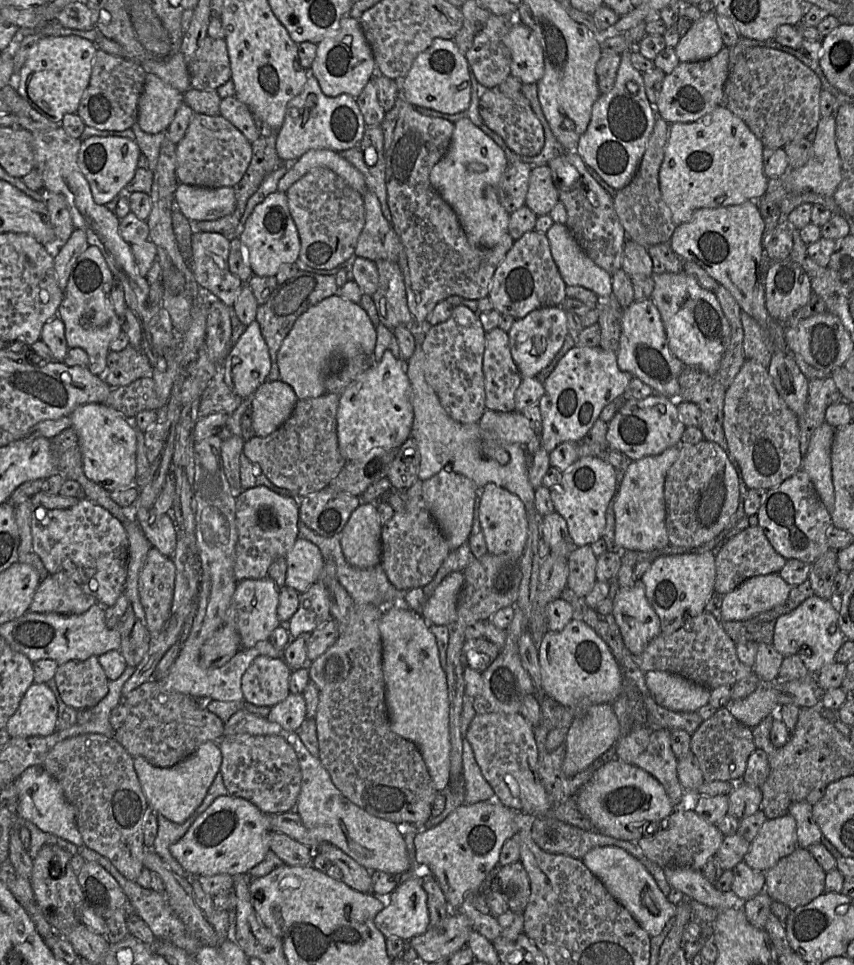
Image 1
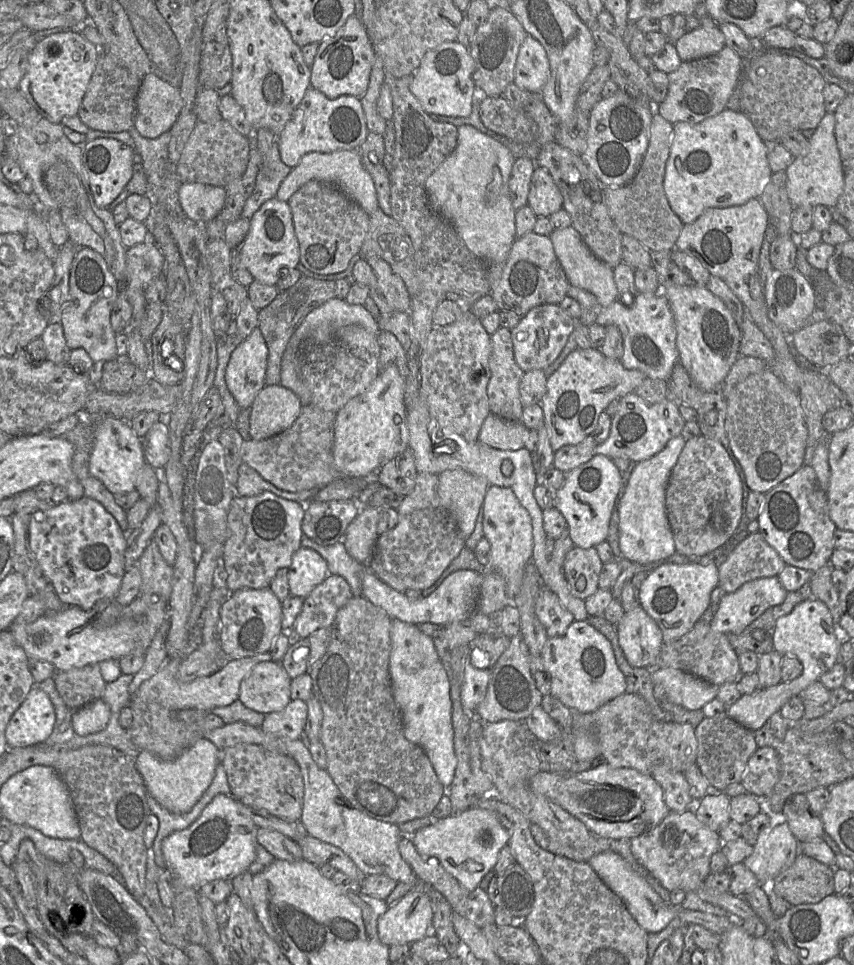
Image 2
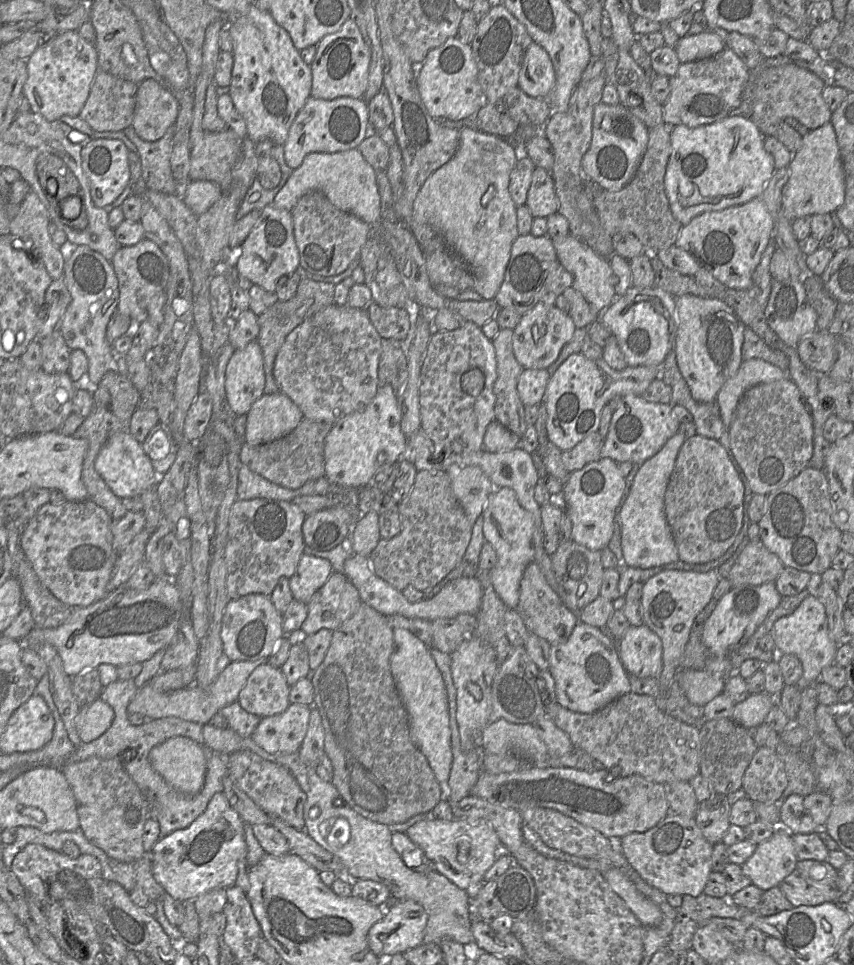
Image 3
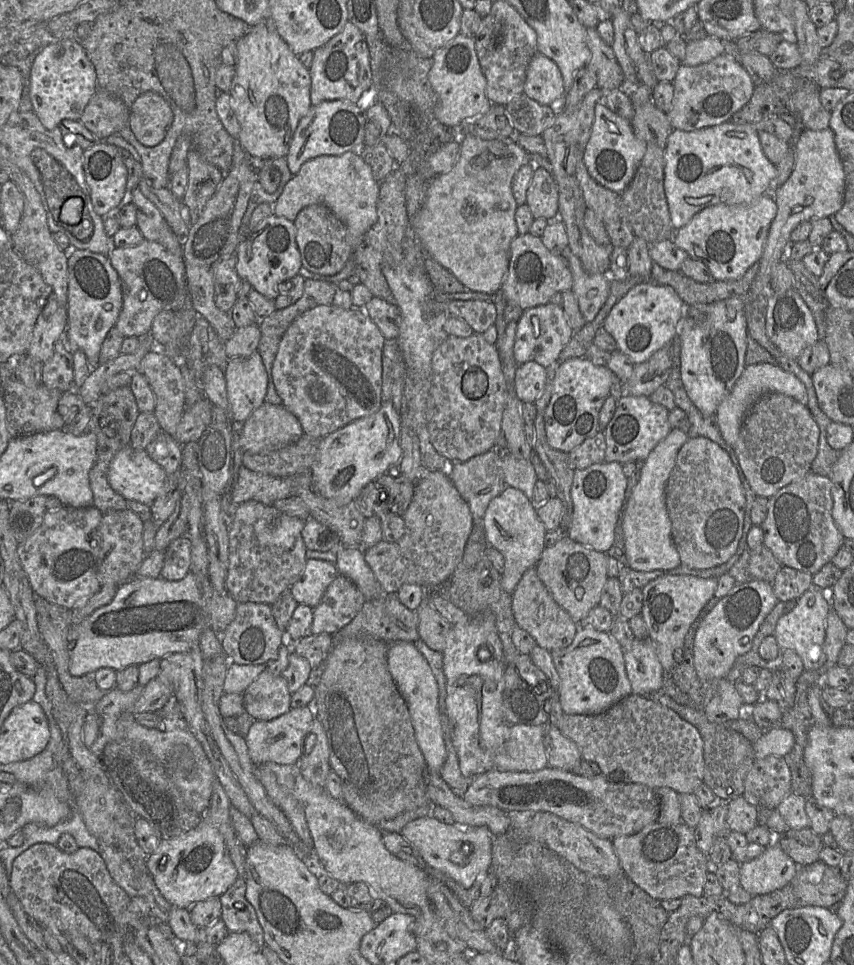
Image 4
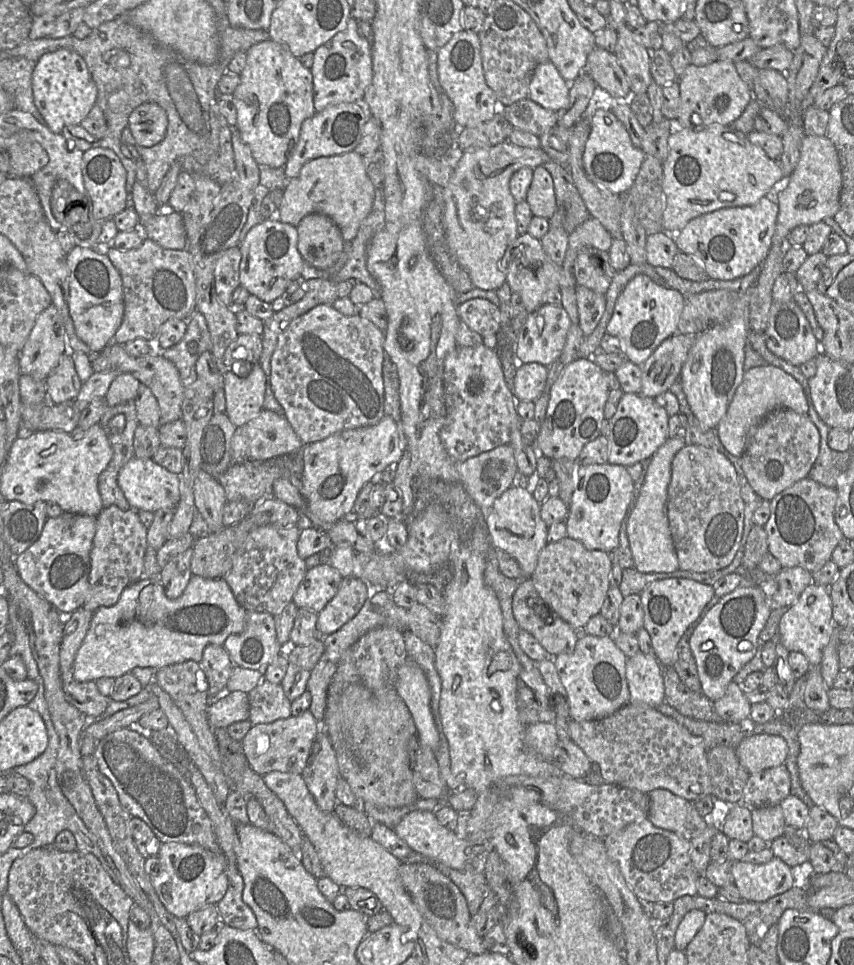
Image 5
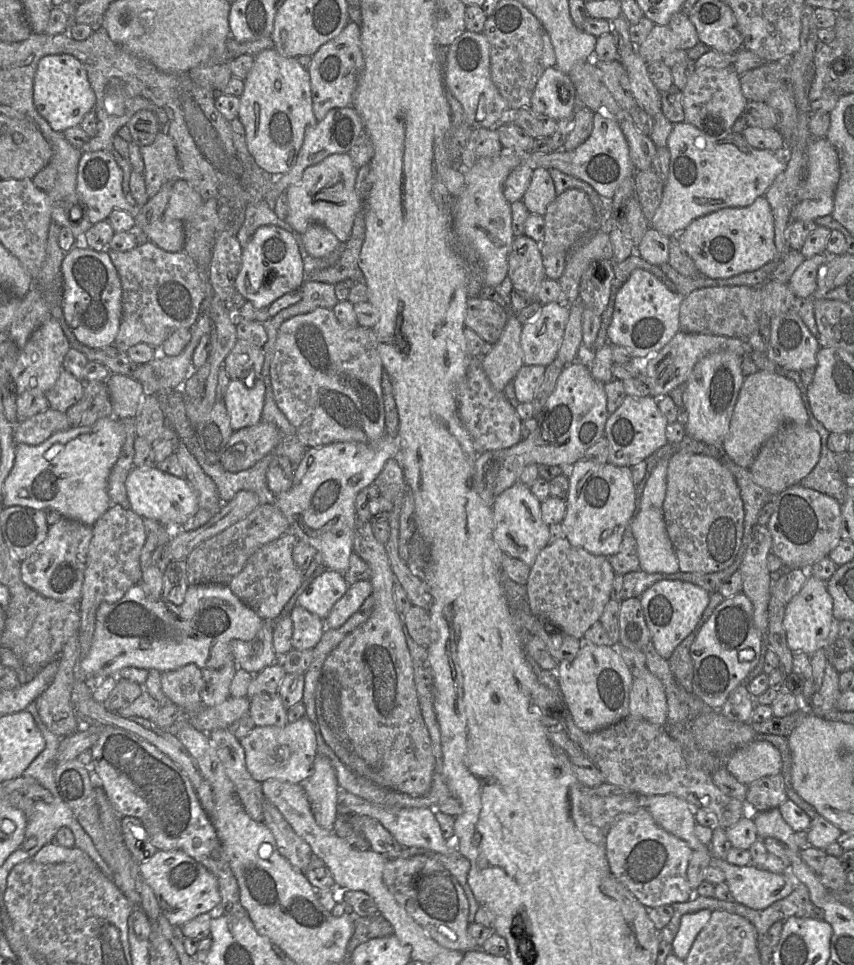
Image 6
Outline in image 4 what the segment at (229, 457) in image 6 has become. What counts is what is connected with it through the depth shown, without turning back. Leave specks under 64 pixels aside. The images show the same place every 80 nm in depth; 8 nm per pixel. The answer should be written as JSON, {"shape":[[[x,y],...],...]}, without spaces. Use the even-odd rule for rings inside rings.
{"shape":[[[264,402],[244,422],[239,441],[244,452],[263,454],[295,443],[303,433],[298,418],[283,404]]]}

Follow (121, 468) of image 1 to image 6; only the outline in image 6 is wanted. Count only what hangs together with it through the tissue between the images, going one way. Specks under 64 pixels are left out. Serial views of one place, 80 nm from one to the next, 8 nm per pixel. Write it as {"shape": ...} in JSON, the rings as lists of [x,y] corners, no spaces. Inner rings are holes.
{"shape":[[[133,467],[125,482],[130,509],[142,518],[149,518],[173,529],[180,528],[200,509],[198,497],[184,477],[176,477],[150,467]]]}

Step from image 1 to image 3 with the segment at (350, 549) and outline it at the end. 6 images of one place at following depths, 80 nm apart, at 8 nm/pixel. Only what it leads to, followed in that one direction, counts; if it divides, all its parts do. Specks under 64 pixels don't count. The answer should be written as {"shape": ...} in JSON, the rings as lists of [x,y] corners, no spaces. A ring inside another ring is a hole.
{"shape":[[[375,511],[361,514],[351,532],[351,551],[368,557],[381,539],[379,514]]]}

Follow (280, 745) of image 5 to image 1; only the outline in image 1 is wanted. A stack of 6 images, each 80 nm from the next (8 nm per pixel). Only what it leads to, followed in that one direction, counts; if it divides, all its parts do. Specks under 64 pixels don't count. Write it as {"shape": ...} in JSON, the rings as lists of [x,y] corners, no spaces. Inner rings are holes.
{"shape":[[[290,693],[287,698],[271,708],[267,719],[278,723],[284,730],[295,732],[306,719],[306,702],[303,693]]]}

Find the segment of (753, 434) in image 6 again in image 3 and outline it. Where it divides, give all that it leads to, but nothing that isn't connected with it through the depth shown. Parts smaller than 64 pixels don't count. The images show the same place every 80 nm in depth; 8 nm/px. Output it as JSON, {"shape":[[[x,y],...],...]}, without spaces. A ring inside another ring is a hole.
{"shape":[[[763,359],[744,360],[735,375],[723,384],[716,397],[724,425],[729,428],[741,397],[750,387],[788,377],[787,371]]]}

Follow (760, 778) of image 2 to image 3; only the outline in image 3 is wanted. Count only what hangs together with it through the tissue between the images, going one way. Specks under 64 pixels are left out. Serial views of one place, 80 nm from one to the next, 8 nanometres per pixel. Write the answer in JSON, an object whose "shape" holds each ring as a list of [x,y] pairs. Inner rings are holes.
{"shape":[[[759,747],[743,776],[746,797],[765,804],[779,804],[787,784],[784,762],[776,751]]]}

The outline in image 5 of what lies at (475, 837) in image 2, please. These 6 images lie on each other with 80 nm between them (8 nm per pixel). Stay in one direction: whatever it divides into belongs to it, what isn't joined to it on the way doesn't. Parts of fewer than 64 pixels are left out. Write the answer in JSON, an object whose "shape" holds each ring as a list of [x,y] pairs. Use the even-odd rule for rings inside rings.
{"shape":[[[417,810],[410,812],[393,830],[412,851],[456,870],[462,870],[469,861],[485,850],[484,846],[470,844],[465,838],[457,836],[455,832],[442,826],[436,819],[434,812],[430,811]]]}

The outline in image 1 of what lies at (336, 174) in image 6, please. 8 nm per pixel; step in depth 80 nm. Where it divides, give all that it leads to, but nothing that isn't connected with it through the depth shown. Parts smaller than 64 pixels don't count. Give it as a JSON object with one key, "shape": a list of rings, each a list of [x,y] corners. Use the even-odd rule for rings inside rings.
{"shape":[[[310,150],[289,168],[278,183],[278,191],[287,190],[310,170],[325,167],[343,178],[354,190],[364,196],[368,191],[364,176],[339,152],[332,150]]]}

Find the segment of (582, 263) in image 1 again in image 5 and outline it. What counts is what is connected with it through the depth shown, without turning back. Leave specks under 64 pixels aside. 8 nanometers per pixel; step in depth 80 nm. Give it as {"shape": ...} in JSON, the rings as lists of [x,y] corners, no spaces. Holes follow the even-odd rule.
{"shape":[[[577,285],[575,289],[579,326],[585,336],[596,328],[605,310],[606,297],[585,286]]]}

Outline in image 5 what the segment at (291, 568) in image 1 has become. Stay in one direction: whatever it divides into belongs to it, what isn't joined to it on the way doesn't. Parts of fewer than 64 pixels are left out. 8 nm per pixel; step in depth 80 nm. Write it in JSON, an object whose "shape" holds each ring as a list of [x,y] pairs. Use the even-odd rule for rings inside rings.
{"shape":[[[319,564],[307,569],[293,596],[293,602],[297,608],[318,614],[335,596],[342,579],[337,569],[330,564]]]}

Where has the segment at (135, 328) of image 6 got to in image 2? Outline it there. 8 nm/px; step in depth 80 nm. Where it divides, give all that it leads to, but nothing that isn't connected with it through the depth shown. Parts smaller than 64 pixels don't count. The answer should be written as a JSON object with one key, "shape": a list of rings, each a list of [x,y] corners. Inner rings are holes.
{"shape":[[[151,240],[127,248],[128,287],[142,287],[145,291],[155,278],[164,275],[164,264],[163,254]]]}

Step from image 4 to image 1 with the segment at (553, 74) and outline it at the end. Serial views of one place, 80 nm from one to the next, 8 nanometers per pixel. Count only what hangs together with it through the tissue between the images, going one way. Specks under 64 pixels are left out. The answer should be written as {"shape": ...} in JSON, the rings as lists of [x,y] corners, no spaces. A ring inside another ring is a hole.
{"shape":[[[513,20],[507,35],[511,75],[523,84],[536,84],[544,74],[542,48],[530,28]]]}

